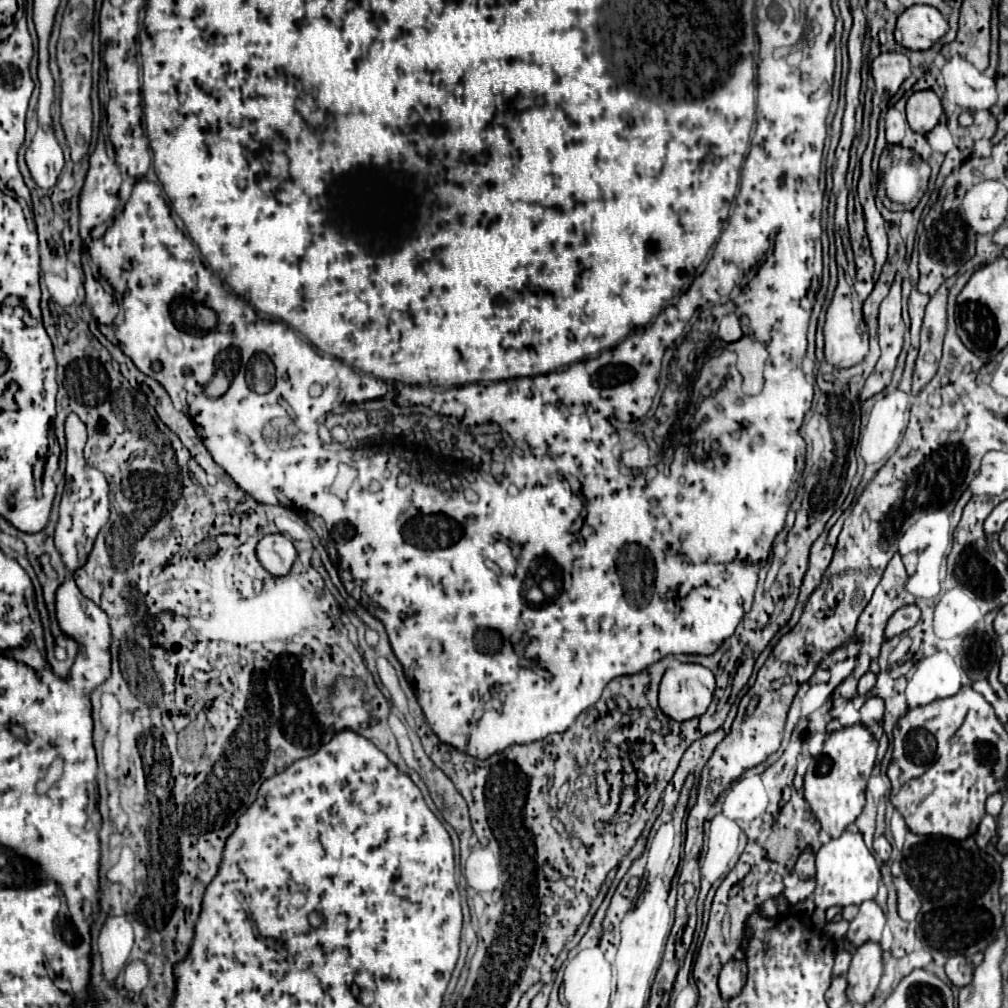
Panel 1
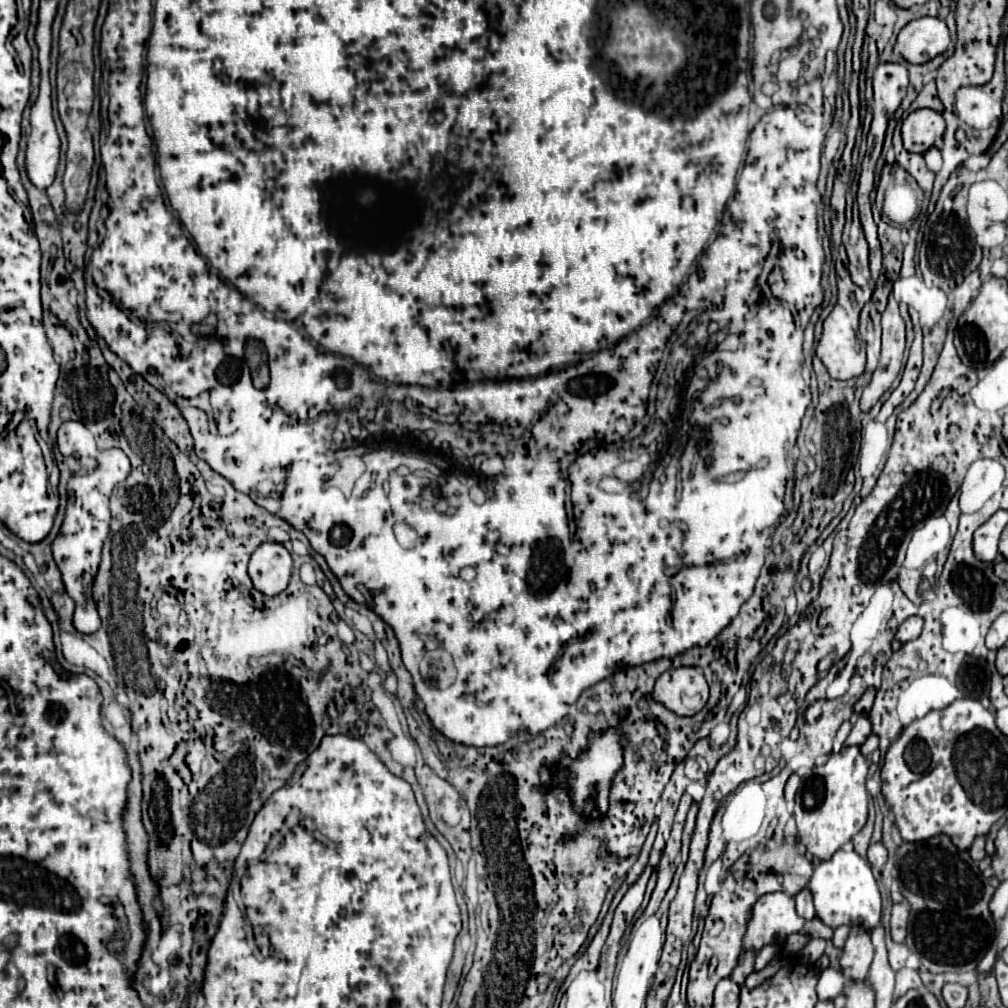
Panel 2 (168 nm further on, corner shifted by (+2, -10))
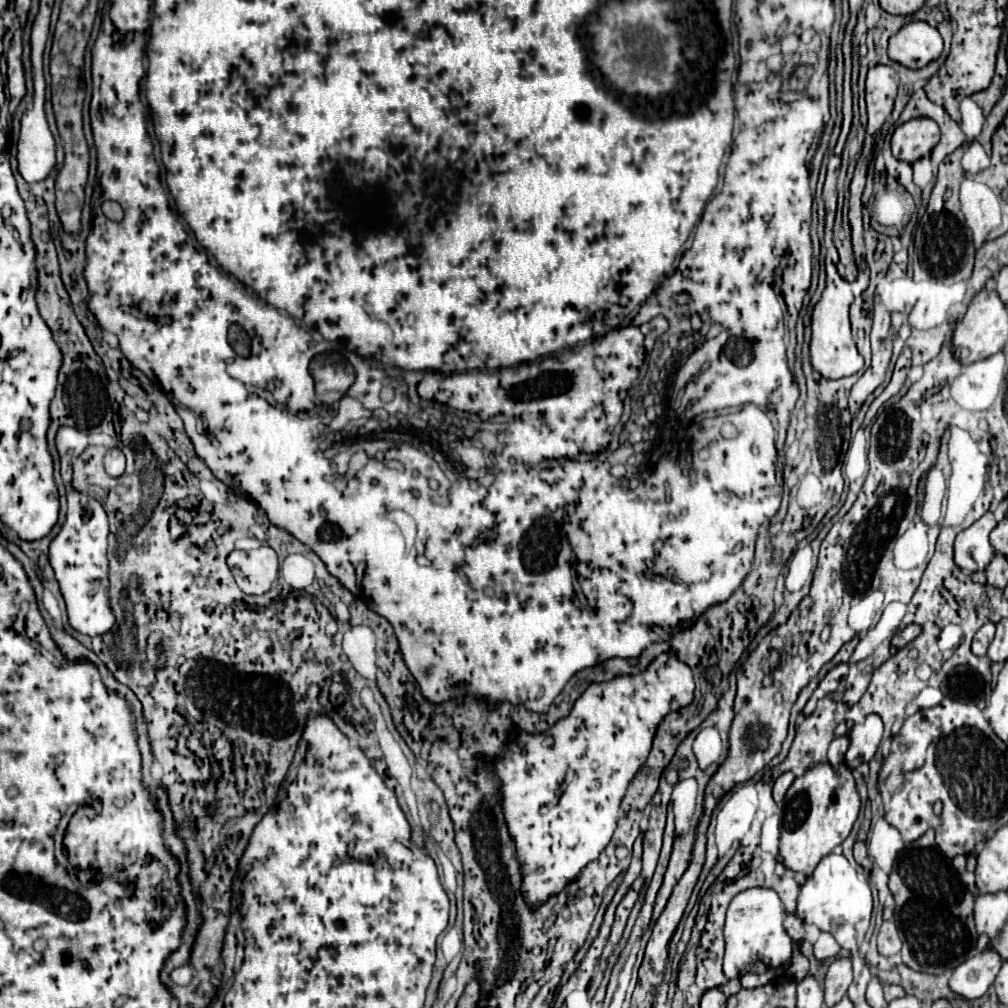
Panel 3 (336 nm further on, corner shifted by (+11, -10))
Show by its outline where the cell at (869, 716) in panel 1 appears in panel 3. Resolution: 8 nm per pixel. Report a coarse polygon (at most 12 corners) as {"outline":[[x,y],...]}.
{"outline":[[848,735],[836,737],[828,749],[832,767],[844,761]]}

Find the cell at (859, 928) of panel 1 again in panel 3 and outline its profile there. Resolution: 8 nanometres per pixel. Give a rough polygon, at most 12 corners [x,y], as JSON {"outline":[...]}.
{"outline":[[842,957],[824,979],[824,1003],[836,1005],[852,983],[852,961]]}

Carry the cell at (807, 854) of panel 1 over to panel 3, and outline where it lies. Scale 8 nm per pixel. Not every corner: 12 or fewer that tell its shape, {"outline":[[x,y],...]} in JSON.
{"outline":[[786,915],[784,929],[794,943],[804,943],[804,923]]}

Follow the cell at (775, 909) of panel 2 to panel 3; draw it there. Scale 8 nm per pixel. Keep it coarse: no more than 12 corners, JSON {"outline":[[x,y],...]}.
{"outline":[[772,889],[736,895],[724,975],[788,967],[792,939]]}

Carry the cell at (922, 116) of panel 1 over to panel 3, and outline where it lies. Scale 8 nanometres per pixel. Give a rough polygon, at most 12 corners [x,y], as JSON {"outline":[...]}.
{"outline":[[910,119],[892,135],[892,155],[914,163],[930,155],[940,129]]}

